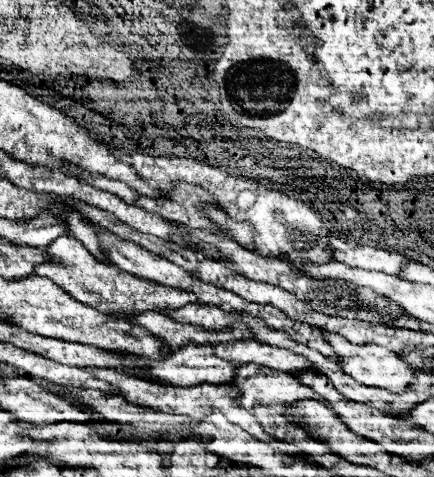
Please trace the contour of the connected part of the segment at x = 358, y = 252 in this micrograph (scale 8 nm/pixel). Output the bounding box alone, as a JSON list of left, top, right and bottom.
[328,234,406,274]

